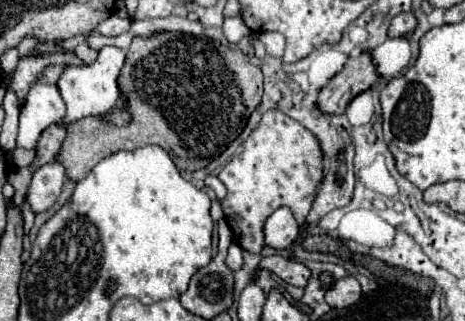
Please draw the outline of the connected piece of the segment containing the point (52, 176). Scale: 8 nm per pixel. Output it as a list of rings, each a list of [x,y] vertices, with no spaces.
[[[57,161],[33,171],[31,185],[29,185],[29,199],[27,199],[31,203],[33,213],[51,209],[61,193],[63,183],[65,183],[65,169]]]

